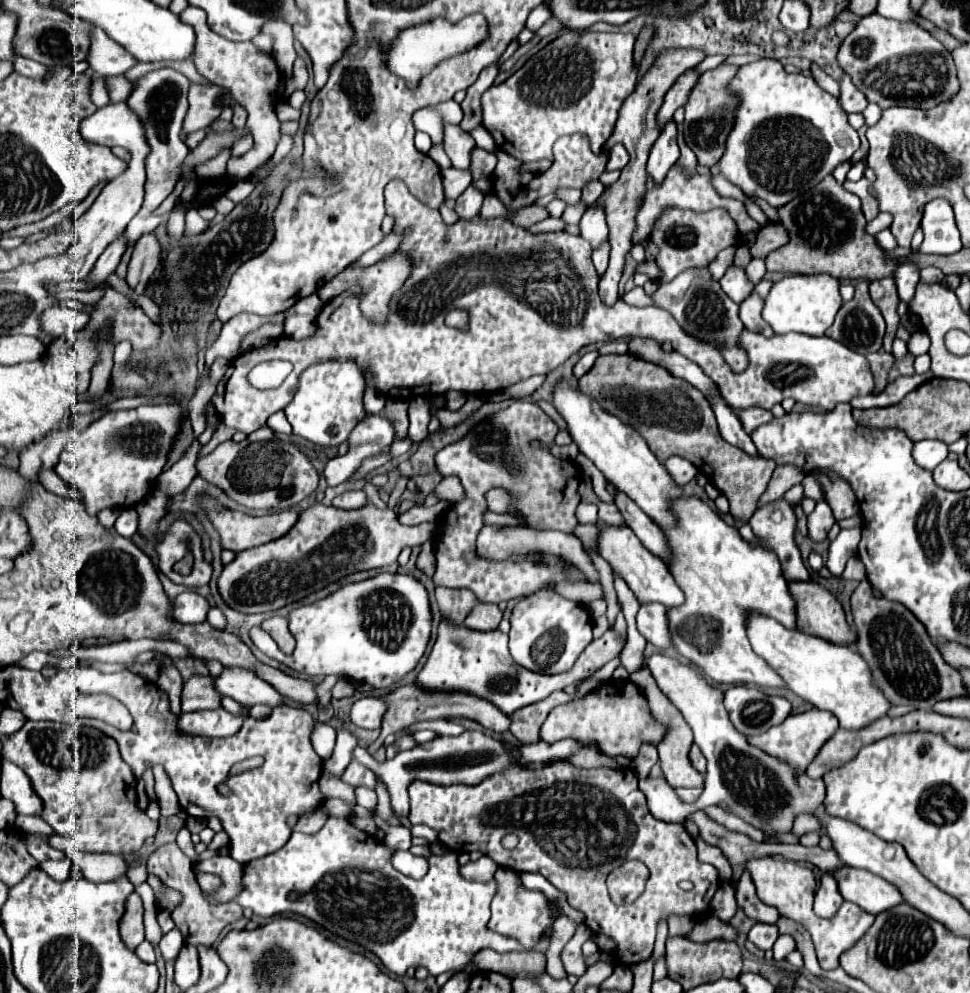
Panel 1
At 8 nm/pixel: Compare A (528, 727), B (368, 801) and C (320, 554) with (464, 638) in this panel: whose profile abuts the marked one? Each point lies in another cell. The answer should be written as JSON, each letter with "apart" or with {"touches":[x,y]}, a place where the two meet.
{"A":{"touches":[537,701]},"B":"apart","C":"apart"}

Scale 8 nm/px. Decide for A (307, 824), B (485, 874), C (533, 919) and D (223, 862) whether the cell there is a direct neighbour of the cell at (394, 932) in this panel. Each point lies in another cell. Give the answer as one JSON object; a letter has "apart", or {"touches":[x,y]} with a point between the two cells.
{"A":{"touches":[312,833]},"B":{"touches":[472,880]},"C":{"touches":[499,931]},"D":{"touches":[239,884]}}

